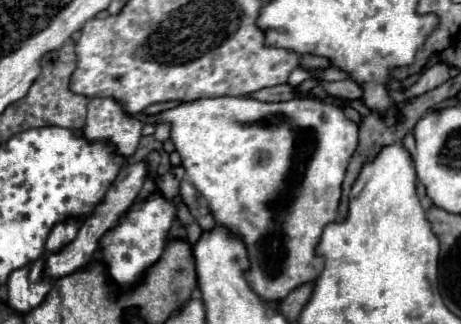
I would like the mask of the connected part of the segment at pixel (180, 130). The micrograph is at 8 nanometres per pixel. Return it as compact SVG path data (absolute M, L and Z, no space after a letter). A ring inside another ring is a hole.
M210 97L210 99L192 101L192 103L182 103L174 109L162 111L154 117L140 113L138 119L144 123L170 123L172 125L172 141L174 141L176 151L182 157L182 167L186 169L186 175L194 183L200 197L206 201L216 223L230 227L236 235L242 237L246 251L248 251L248 259L250 259L250 271L246 273L246 279L264 301L282 301L292 289L296 289L308 281L316 281L316 277L324 269L322 257L316 255L316 245L320 243L320 235L322 235L324 227L328 223L336 221L336 211L338 211L338 201L340 201L340 185L344 181L348 161L358 147L358 125L354 121L350 121L340 107L330 105L330 103L322 103L318 99L292 99L292 101L284 101L284 103L262 103L262 101L256 101L250 97Z

